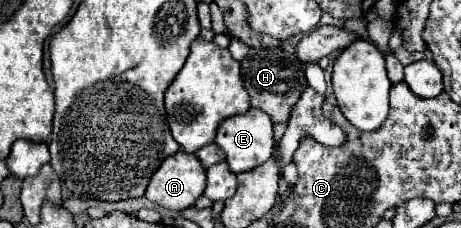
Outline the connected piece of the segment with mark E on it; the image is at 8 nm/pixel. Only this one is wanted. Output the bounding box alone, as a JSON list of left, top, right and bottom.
[214,108,274,174]

